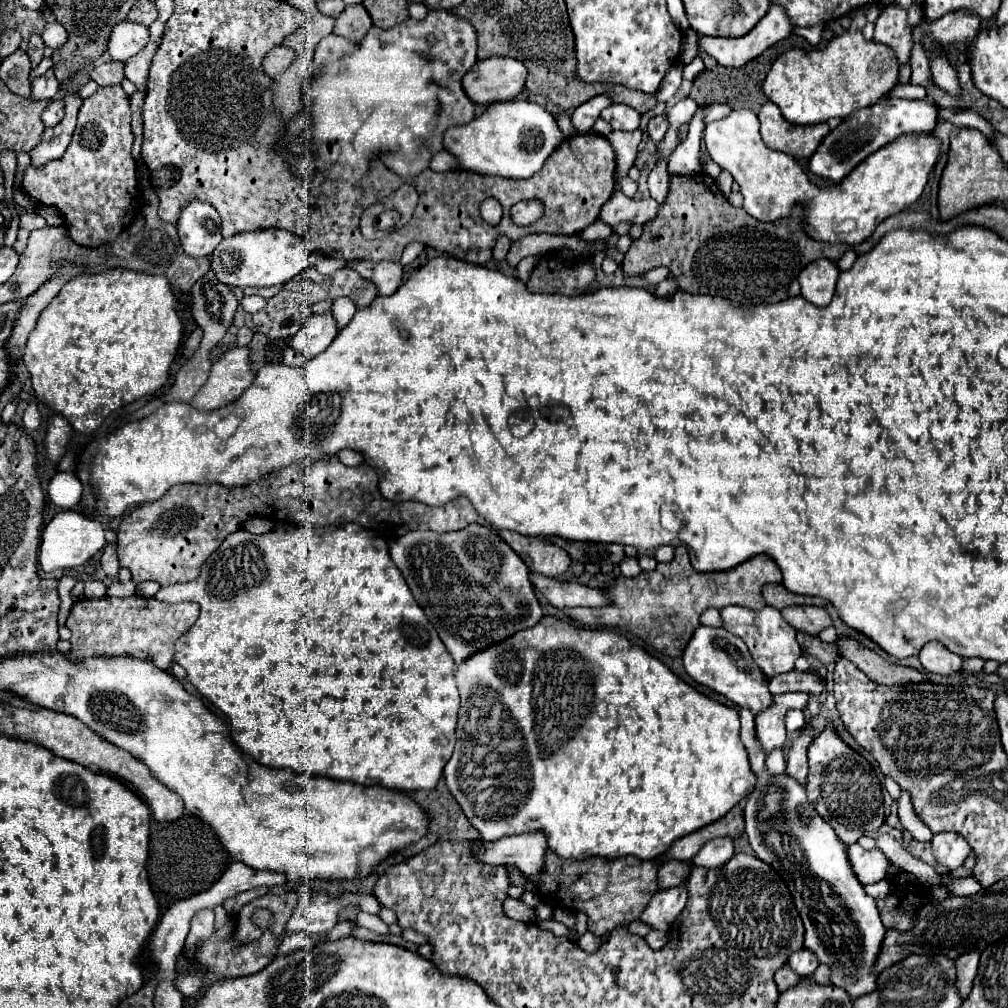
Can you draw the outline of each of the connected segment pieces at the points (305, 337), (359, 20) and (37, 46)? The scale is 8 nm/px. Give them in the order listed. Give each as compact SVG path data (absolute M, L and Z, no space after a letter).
M312 314L290 338L290 348L304 354L305 358L314 358L330 346L336 334L338 328L332 314Z
M362 4L356 6L348 6L334 22L334 34L344 36L352 42L360 42L364 38L364 34L370 30L372 20L370 14L364 10Z
M34 34L32 38L30 38L30 42L28 42L28 50L26 50L26 54L30 56L30 64L32 64L32 68L36 68L38 66L38 62L42 60L42 48L44 48L44 42L42 42L42 38L40 38L40 34Z

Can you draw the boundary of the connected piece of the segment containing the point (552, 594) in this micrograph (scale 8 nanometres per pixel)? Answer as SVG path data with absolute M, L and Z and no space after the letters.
M530 572L530 582L556 608L574 608L574 606L602 608L602 606L608 606L608 598L598 588L588 588L578 582L562 582L562 580L556 580L556 578L550 578L544 574L536 574L536 572Z

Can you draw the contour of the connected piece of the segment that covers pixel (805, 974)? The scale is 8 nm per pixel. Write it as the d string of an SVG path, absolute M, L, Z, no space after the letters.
M798 950L796 954L792 954L788 958L788 966L800 976L800 978L810 978L814 974L814 970L818 968L816 956L808 954L808 950Z

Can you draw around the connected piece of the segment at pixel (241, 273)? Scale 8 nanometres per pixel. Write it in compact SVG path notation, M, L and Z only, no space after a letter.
M278 228L254 230L236 234L232 238L222 240L210 256L212 270L216 278L228 286L276 286L294 278L298 272L308 268L310 244L304 238Z

